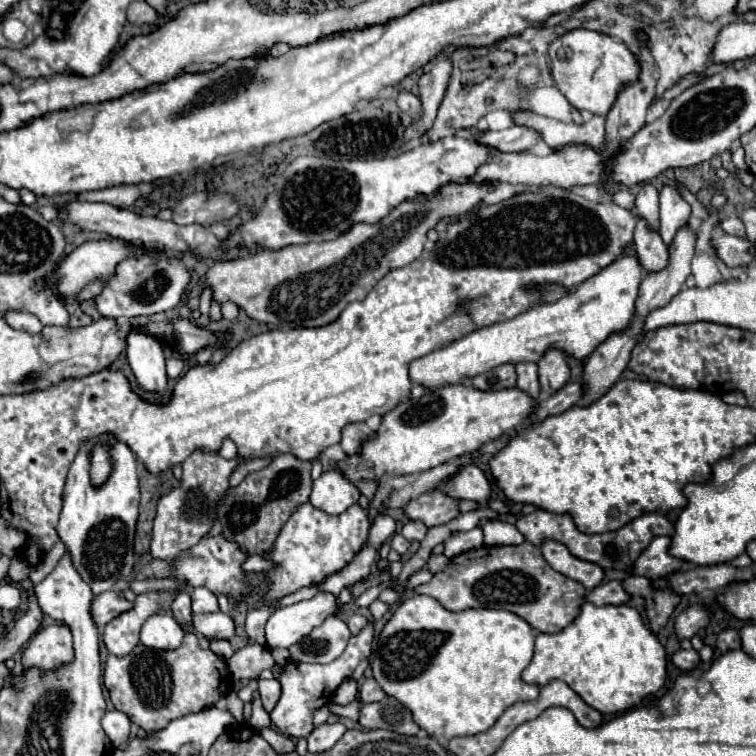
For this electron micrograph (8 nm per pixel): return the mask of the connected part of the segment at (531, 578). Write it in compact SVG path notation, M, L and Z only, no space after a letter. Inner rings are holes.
M530 542L518 546L482 546L464 552L450 562L456 564L448 564L442 572L434 574L428 584L416 586L414 594L432 596L452 612L466 608L508 610L524 618L538 632L548 634L556 634L572 624L586 598L586 588L550 568L540 548L534 548Z

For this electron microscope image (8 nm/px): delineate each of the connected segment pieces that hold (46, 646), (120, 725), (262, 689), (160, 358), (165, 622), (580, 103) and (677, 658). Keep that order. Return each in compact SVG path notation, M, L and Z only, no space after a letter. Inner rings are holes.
M64 624L42 628L24 648L22 666L24 670L36 668L42 672L54 672L74 660L72 632Z
M110 710L102 718L102 728L108 734L108 738L112 740L112 744L114 746L120 746L130 736L130 718L124 712Z
M272 678L272 680L258 680L258 692L260 692L260 698L262 698L264 710L272 712L272 708L276 706L276 702L280 700L280 694L282 694L280 682L276 678Z
M132 332L128 336L128 362L140 388L162 392L168 386L162 344L154 336Z
M168 612L150 616L140 632L140 642L148 648L158 648L158 650L174 650L182 644L182 638L184 630Z
M584 28L570 30L550 44L550 66L554 84L566 100L574 108L592 112L594 116L606 116L614 106L618 92L630 82L636 82L640 74L638 58L624 42Z
M692 648L692 650L678 650L674 656L672 656L672 662L674 662L674 666L678 666L680 670L684 670L684 672L688 672L688 670L692 670L698 662L700 662L700 656L698 656L698 652Z

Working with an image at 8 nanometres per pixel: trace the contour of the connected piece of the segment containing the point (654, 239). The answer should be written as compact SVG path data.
M638 218L638 226L634 230L634 246L638 254L638 262L646 272L658 272L668 266L668 248L662 244L658 232L650 232L646 222Z

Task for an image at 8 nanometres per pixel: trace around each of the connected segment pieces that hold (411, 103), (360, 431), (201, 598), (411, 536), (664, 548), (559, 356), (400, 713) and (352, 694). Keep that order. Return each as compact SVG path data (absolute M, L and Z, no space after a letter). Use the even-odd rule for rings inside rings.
M400 92L400 96L398 96L398 106L400 106L404 112L408 112L410 116L418 116L418 112L420 112L420 100L418 100L418 96L412 94L412 92Z
M364 422L362 424L350 424L344 428L342 432L342 440L340 440L340 446L342 450L348 454L348 456L354 456L354 454L360 454L362 450L362 444L366 440L372 440L376 434L374 430L370 430Z
M194 588L192 590L192 610L196 614L202 614L202 612L218 612L218 600L216 596L208 590L208 588Z
M408 520L408 522L404 524L404 528L402 528L402 536L408 538L410 542L412 542L412 540L422 542L424 536L426 536L426 530L428 530L426 524L422 524L420 520Z
M658 536L652 540L652 544L640 554L640 558L634 564L634 574L646 576L650 580L668 578L674 572L680 572L684 560L674 558L668 552L672 538L670 536Z
M548 348L544 356L538 360L538 368L540 368L540 388L550 394L562 388L570 378L568 356L558 348Z
M384 696L380 702L364 704L360 712L360 726L366 730L386 728L406 736L420 734L418 724L412 720L412 712L392 696Z
M348 678L348 680L344 680L344 682L338 686L338 690L334 692L332 700L334 700L336 704L346 706L346 704L350 704L350 702L356 698L356 694L358 694L358 684L356 684L356 680Z

